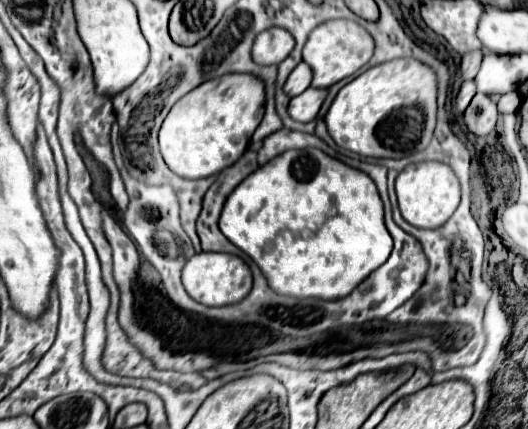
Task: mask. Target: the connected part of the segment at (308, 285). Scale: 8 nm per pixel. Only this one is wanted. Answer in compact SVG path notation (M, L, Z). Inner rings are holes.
M319 149L285 151L283 155L271 159L269 163L265 163L263 167L253 171L253 175L249 175L245 181L241 181L239 187L225 201L225 207L223 207L223 213L221 213L221 219L219 219L219 229L233 245L237 245L243 253L247 253L257 263L257 267L261 269L261 273L267 279L267 285L275 293L285 295L285 297L297 297L297 299L315 297L315 299L323 299L323 301L335 301L335 299L347 297L361 281L365 281L375 269L379 269L389 259L391 249L393 249L393 239L391 239L391 235L389 235L389 231L383 223L383 203L381 203L381 197L377 193L377 187L375 187L373 179L369 175L365 175L363 171L353 169L353 167L325 155Z

